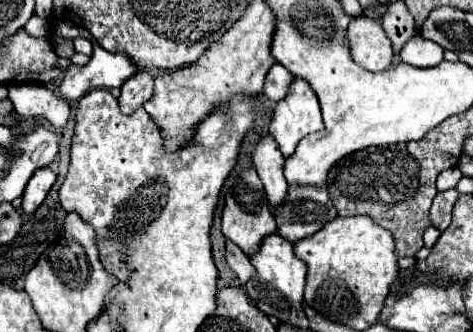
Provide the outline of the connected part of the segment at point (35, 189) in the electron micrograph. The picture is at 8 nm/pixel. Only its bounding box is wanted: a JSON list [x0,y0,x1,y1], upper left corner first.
[22,167,56,213]

